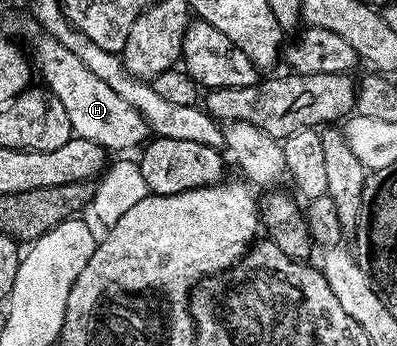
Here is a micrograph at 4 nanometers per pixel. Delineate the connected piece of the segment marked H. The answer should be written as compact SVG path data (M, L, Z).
M41 34L36 38L32 49L32 59L35 68L38 69L44 80L43 84L53 92L53 94L60 99L60 103L64 105L65 112L68 113L68 119L71 130L75 136L88 139L96 144L101 145L105 150L122 151L118 153L126 153L128 149L135 147L139 148L142 144L145 144L150 137L151 130L147 122L141 116L136 108L132 107L125 99L121 99L115 91L110 89L110 86L102 81L97 75L94 75L88 67L84 66L82 61L69 51L67 47L64 47L58 40L53 39L47 34Z

